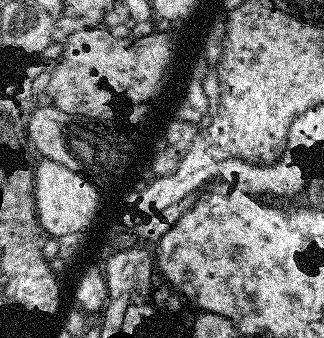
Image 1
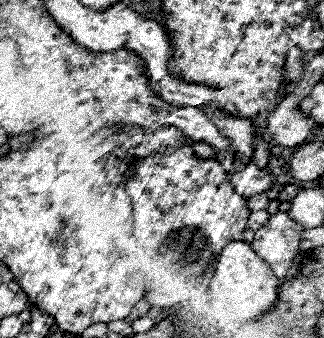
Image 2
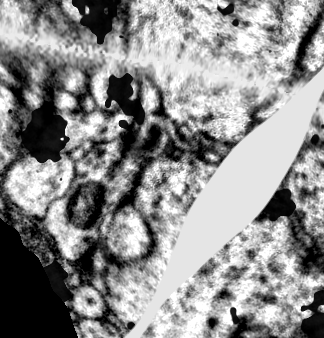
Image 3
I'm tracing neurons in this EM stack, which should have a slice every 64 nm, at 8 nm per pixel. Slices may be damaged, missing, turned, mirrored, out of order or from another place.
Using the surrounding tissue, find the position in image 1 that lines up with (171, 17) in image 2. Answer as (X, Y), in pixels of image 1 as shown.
(303, 211)

